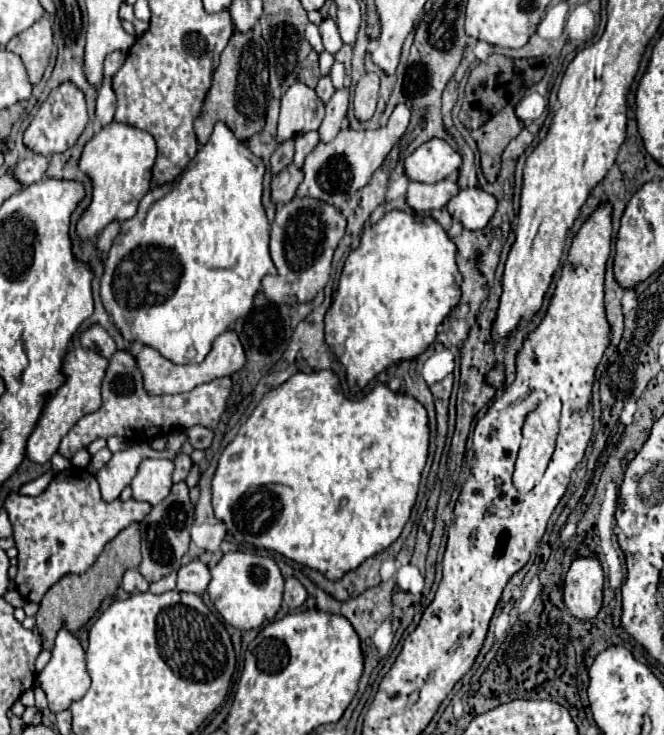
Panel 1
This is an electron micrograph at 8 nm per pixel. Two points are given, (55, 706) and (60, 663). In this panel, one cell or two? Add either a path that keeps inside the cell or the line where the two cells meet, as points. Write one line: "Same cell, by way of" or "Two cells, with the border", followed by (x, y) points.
Same cell, by way of (68, 686)

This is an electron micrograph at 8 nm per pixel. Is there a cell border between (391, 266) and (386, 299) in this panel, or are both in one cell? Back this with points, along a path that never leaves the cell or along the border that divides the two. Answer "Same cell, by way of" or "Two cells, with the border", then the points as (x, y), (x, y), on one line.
Same cell, by way of (382, 281)

